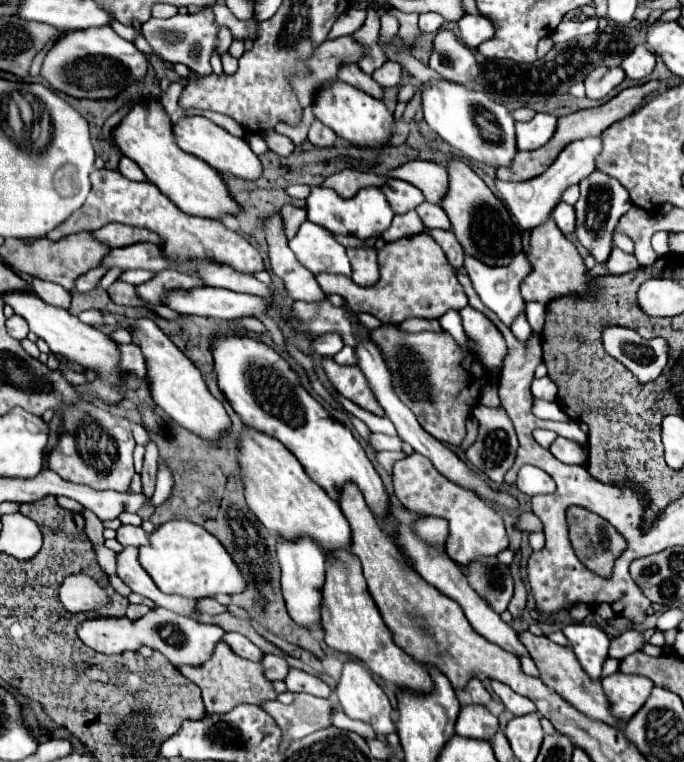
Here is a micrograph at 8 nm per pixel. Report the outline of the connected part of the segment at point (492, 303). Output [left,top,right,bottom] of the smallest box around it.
[464,253,532,325]

